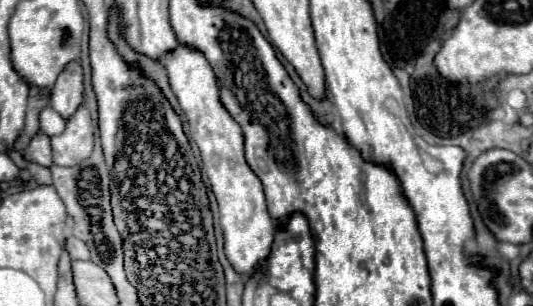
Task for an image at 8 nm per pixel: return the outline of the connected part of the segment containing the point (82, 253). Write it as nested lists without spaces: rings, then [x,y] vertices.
[[[69,237],[67,239],[67,251],[71,253],[73,259],[89,259],[89,249],[87,249],[87,245],[81,239]]]

